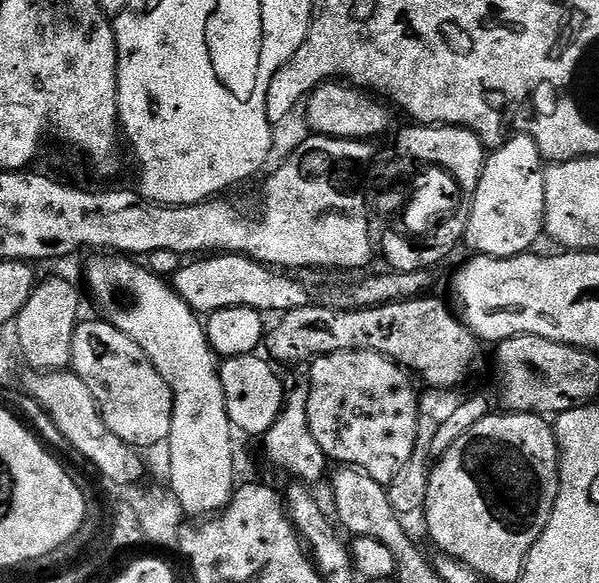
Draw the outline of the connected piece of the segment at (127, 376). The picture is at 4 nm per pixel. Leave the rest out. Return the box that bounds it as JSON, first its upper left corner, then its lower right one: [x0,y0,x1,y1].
[72,317,172,449]

